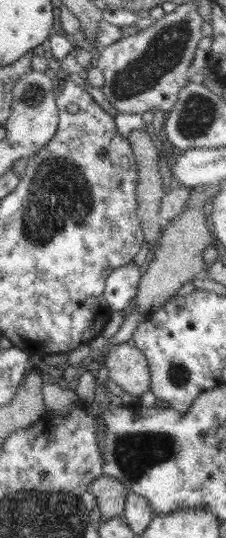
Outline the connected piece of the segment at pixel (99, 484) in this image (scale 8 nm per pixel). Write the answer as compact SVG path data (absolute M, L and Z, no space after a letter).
M106 475L99 476L91 483L90 489L99 505L101 522L124 514L125 502L130 492L118 479Z

